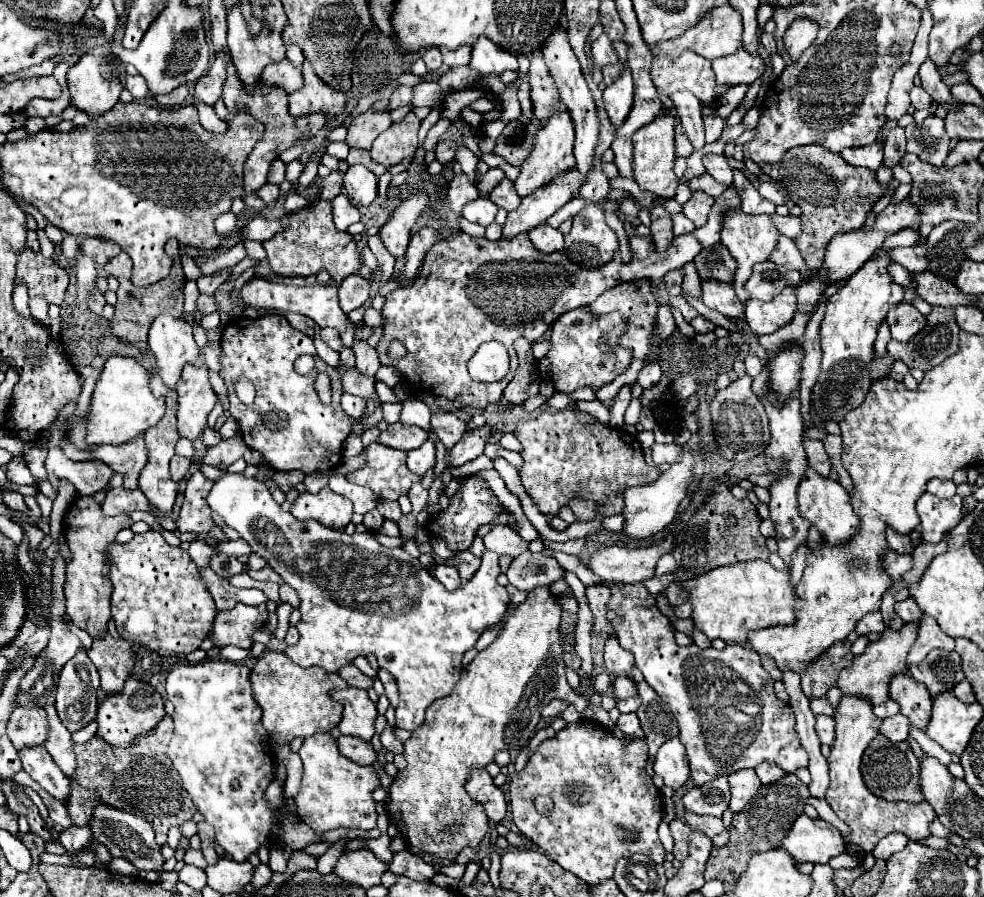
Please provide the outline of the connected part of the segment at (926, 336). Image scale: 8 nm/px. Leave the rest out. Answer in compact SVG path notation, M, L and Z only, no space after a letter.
M933 306L933 312L927 316L927 326L919 332L919 336L915 336L915 340L909 340L907 344L891 340L887 350L909 368L931 370L939 366L947 356L959 352L959 326L955 322L955 310Z

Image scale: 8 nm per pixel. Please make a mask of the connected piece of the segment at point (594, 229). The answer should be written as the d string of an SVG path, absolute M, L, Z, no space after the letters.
M587 204L573 216L573 228L565 234L565 254L575 264L589 264L587 268L601 268L613 260L619 248L617 236L605 224L605 214L599 204Z

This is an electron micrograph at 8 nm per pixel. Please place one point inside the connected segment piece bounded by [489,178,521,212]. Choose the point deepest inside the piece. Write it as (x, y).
(505, 197)

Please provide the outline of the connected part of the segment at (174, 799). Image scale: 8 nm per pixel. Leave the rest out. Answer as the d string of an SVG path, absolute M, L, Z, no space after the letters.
M165 716L155 732L135 740L131 748L111 748L99 736L93 736L87 744L77 744L77 782L71 784L71 804L67 804L69 814L77 826L87 826L93 818L93 808L97 804L107 804L135 816L143 816L155 830L157 844L167 842L167 830L171 826L181 826L191 820L197 812L191 796L183 790L179 772L167 758L167 746L173 736L173 720Z

